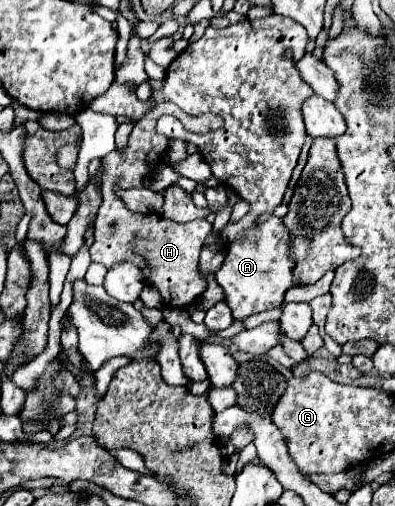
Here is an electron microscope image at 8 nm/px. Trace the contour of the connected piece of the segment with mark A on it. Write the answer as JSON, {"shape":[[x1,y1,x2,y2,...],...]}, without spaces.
{"shape":[[273,214,261,216,257,230,245,232,241,240,229,244,225,254,225,264,215,274,215,278,225,290,225,302,231,308,235,320,279,308,283,304,285,290,297,284,291,274,293,260,289,258,289,232,285,230,281,218]]}

